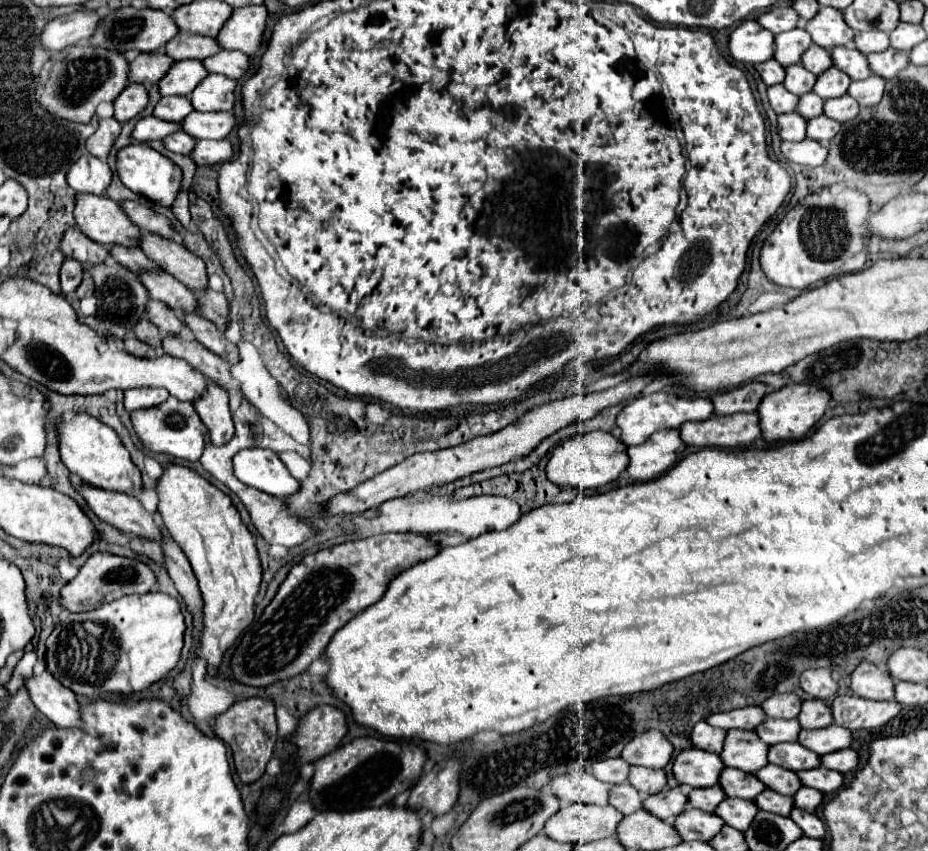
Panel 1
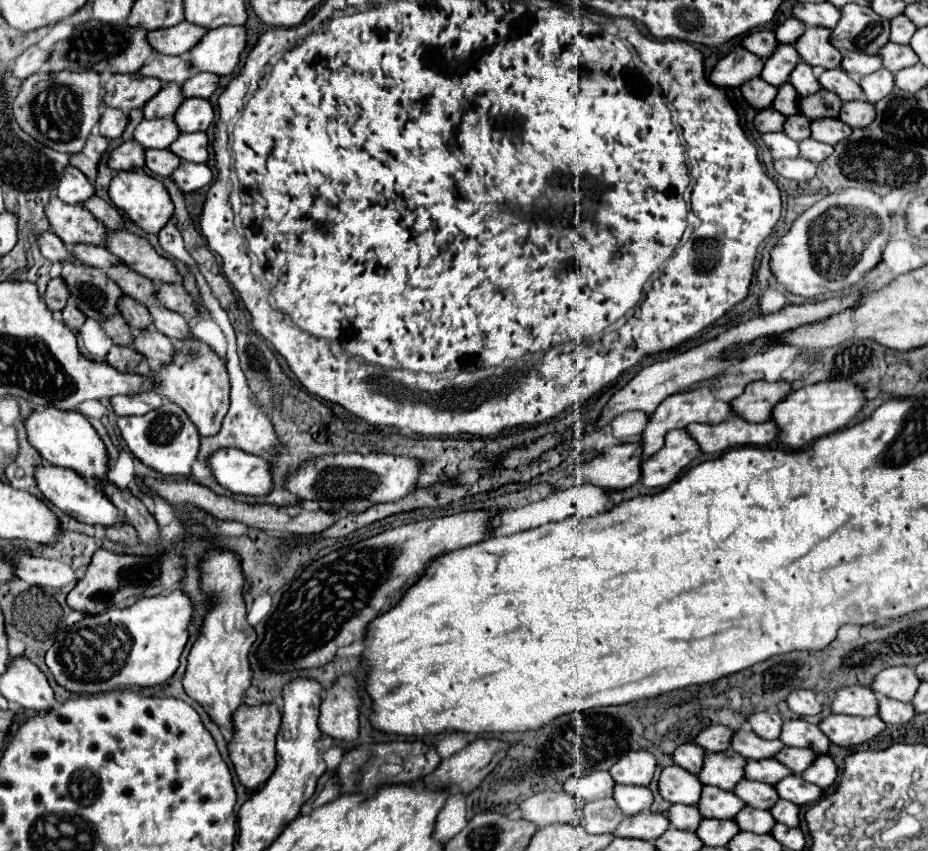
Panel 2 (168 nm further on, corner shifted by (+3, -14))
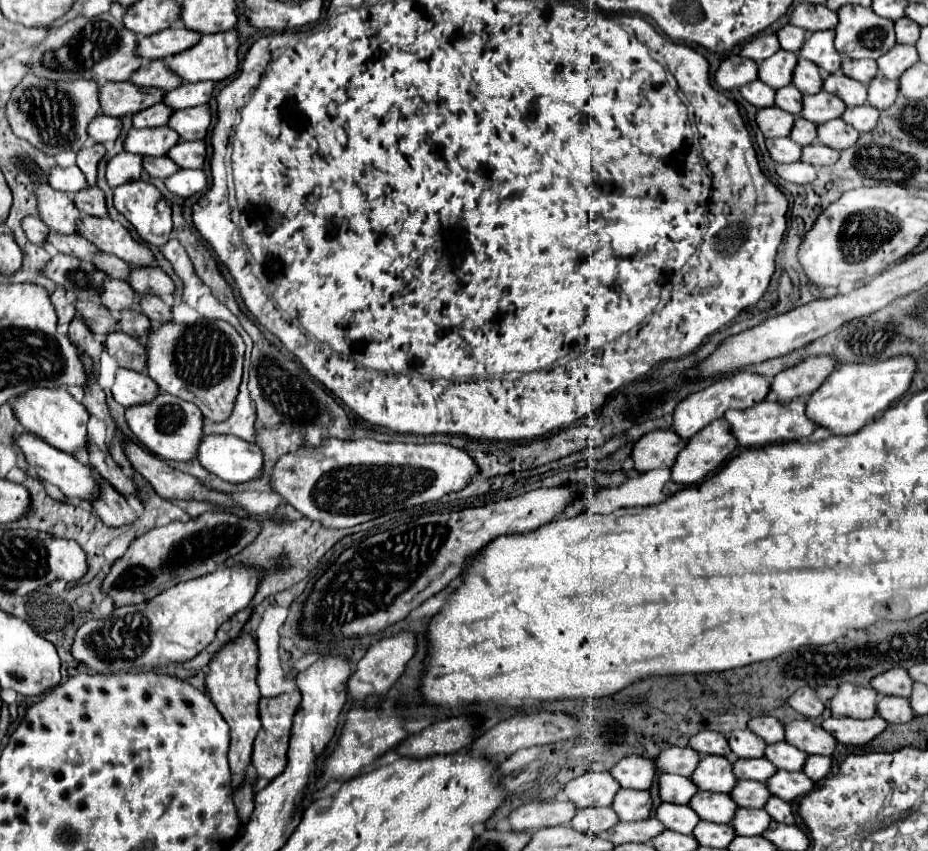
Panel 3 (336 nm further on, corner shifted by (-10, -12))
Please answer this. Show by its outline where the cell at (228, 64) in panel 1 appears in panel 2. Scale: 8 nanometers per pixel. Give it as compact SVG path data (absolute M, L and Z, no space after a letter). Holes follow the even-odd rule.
M196 73L192 75L188 81L182 83L180 93L190 99L190 97L204 97L208 99L218 85L218 75L204 75L204 73Z

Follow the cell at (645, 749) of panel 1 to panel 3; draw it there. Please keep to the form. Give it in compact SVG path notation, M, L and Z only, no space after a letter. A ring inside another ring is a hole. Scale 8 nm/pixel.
M629 755L611 769L611 775L621 783L621 787L649 789L657 775L657 767L655 761L649 757Z

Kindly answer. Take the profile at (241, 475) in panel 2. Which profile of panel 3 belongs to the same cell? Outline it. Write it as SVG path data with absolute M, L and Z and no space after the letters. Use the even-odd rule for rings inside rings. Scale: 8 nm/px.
M233 435L203 437L197 459L209 473L229 483L247 483L263 473L261 449Z

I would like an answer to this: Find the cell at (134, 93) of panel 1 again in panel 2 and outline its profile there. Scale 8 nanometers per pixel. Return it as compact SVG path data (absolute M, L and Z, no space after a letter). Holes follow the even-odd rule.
M106 107L104 113L100 115L98 127L100 127L100 135L106 139L116 139L122 135L122 131L128 125L128 115L126 111L116 111L112 107Z

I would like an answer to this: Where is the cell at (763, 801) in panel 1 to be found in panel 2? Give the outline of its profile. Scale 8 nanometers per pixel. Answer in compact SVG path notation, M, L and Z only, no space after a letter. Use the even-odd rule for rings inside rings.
M744 807L734 817L734 821L740 827L740 831L750 831L750 833L758 833L758 835L772 831L772 827L776 825L776 821L772 819L772 815L768 815L768 811L752 809L752 807Z

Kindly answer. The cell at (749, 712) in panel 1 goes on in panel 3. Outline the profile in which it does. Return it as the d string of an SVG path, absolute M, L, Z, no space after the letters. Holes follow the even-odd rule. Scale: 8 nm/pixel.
M699 731L697 735L693 735L689 739L689 745L699 751L701 755L723 755L723 757L729 757L731 755L731 749L729 749L729 743L727 743L727 737L719 731Z

